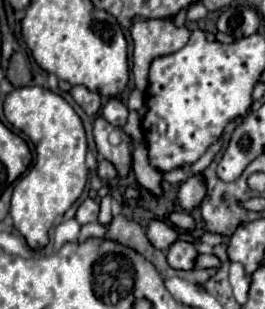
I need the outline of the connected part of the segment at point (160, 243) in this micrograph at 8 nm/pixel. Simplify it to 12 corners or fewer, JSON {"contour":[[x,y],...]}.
{"contour":[[150,220],[148,240],[158,250],[168,250],[178,240],[174,226],[162,220]]}

